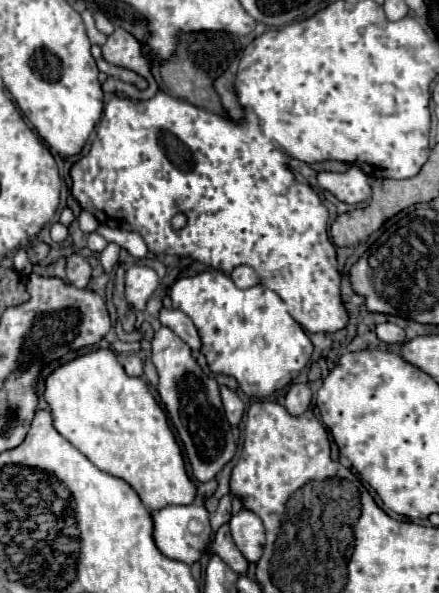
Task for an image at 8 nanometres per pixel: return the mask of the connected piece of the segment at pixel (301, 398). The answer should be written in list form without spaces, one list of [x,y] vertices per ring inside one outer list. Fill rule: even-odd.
[[[293,384],[285,396],[285,408],[291,416],[301,416],[311,404],[311,390],[307,384]]]

